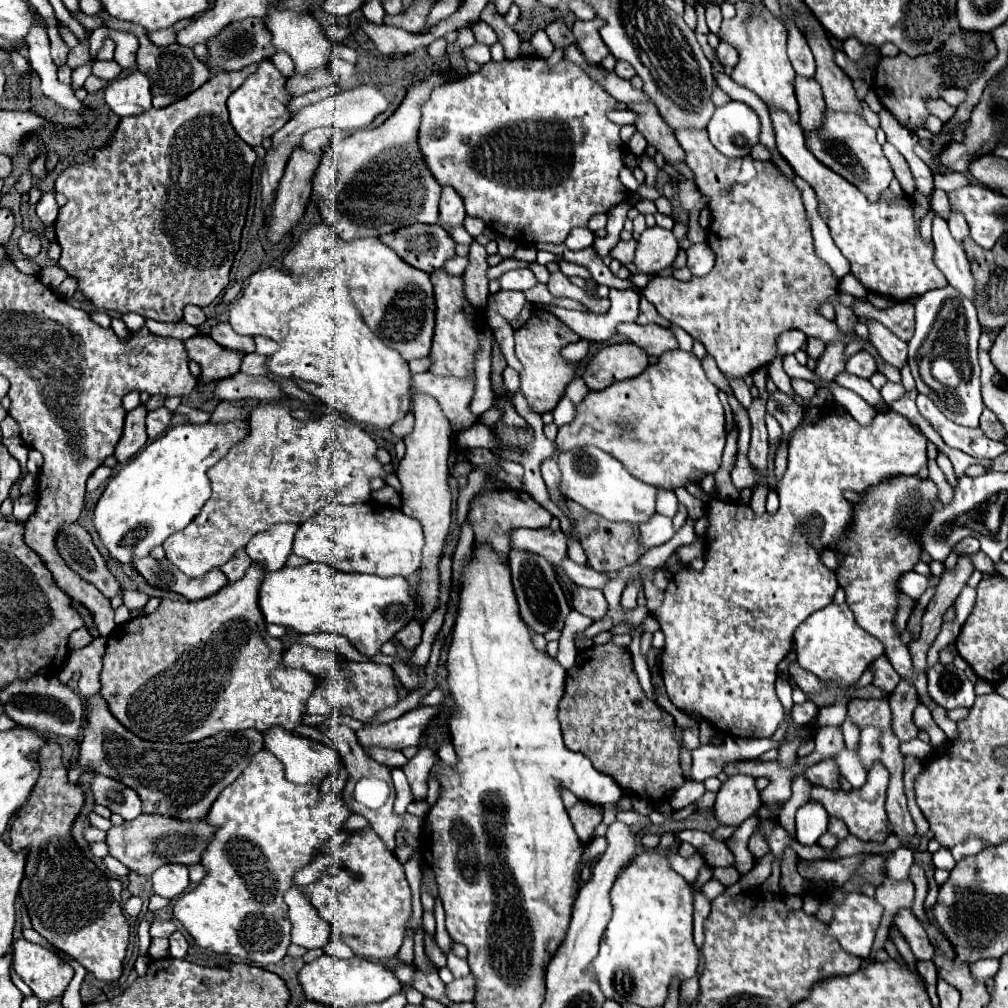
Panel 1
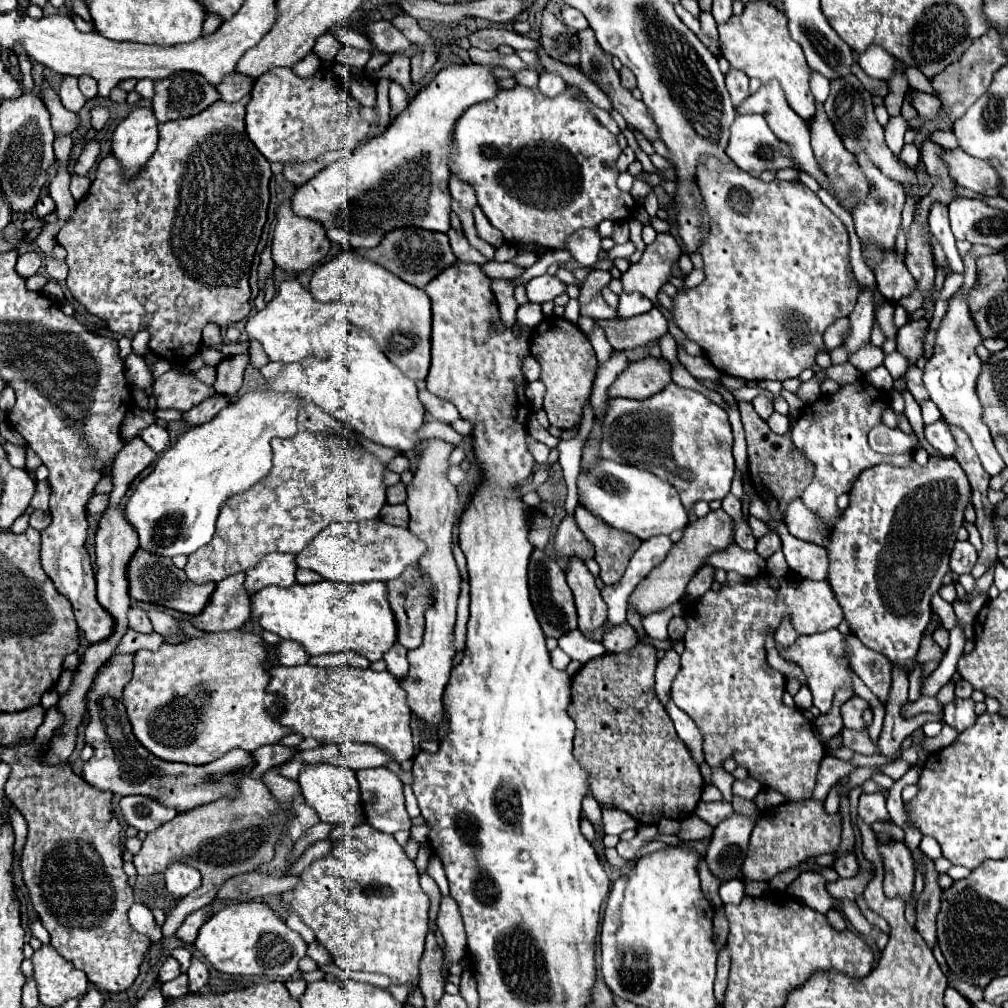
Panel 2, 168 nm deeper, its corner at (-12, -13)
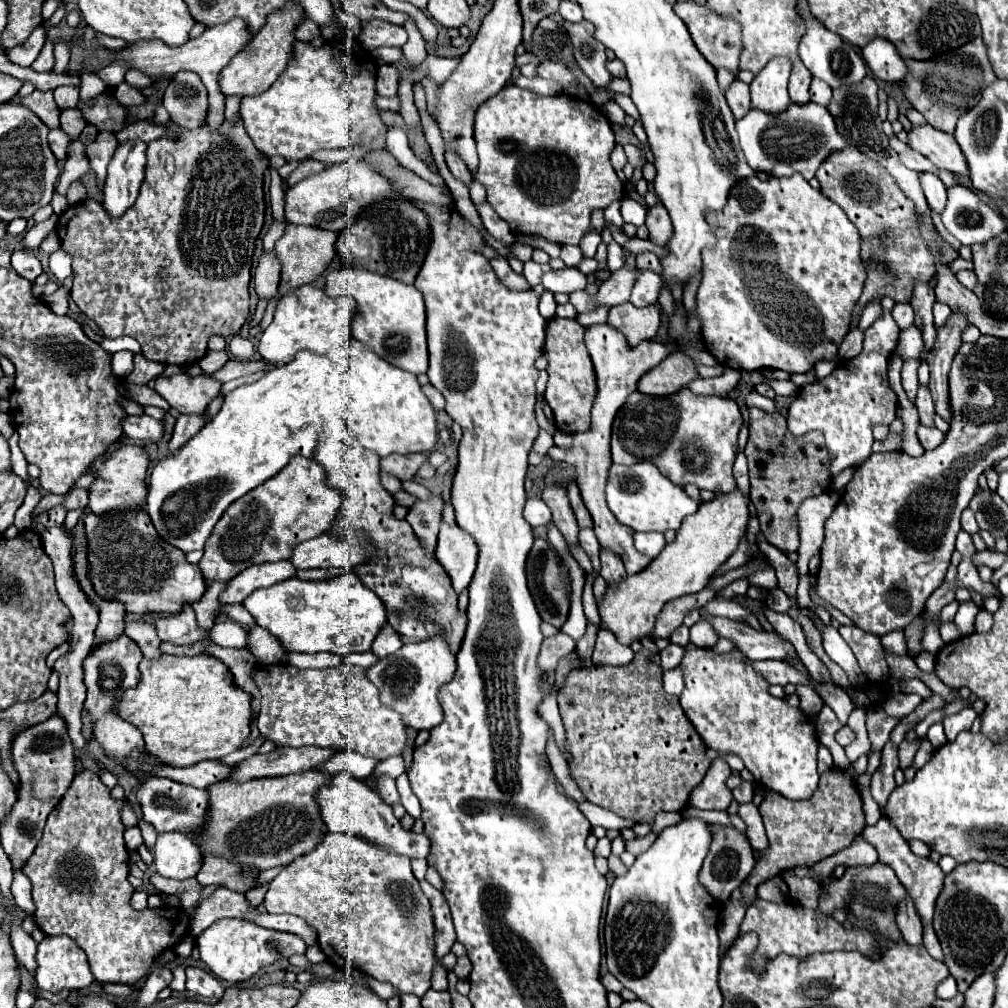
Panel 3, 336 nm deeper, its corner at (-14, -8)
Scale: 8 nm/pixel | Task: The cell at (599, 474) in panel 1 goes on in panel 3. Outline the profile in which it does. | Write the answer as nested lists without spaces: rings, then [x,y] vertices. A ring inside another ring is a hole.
[[[640,462],[632,466],[612,464],[606,484],[606,500],[612,514],[636,532],[664,532],[668,528],[678,530],[684,516],[690,516],[698,510],[698,504],[684,492],[684,488],[674,486],[650,462]]]

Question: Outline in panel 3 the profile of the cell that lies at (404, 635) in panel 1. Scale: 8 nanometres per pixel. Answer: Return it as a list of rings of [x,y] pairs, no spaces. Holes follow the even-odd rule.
[[[324,420],[322,428],[318,430],[318,446],[314,458],[328,470],[328,486],[338,488],[344,496],[340,516],[330,532],[338,534],[346,530],[346,526],[354,526],[354,530],[364,530],[378,542],[378,558],[374,562],[368,562],[366,566],[358,566],[354,572],[384,602],[388,612],[388,624],[400,634],[404,644],[422,642],[438,630],[436,624],[442,616],[436,616],[434,612],[436,608],[442,608],[440,612],[444,612],[444,620],[450,622],[450,646],[456,644],[458,652],[468,624],[466,614],[458,612],[458,596],[450,584],[450,576],[446,574],[446,570],[436,560],[432,560],[426,550],[422,550],[422,544],[418,542],[410,524],[406,520],[394,518],[394,498],[382,488],[378,478],[380,456],[372,450],[366,450],[346,428],[342,428],[342,420]]]

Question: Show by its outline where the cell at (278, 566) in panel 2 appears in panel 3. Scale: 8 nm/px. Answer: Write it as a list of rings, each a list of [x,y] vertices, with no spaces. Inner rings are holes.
[[[290,560],[254,564],[230,580],[228,588],[220,594],[220,600],[224,604],[240,604],[254,590],[272,586],[276,582],[282,582],[284,578],[292,578],[294,574],[296,574],[296,568],[292,566]]]

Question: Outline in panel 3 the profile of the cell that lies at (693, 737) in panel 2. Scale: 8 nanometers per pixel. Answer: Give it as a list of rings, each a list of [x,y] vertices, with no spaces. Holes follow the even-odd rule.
[[[674,668],[674,670],[668,670],[664,672],[664,690],[672,696],[680,696],[682,690],[684,690],[684,680],[682,680],[682,670]]]

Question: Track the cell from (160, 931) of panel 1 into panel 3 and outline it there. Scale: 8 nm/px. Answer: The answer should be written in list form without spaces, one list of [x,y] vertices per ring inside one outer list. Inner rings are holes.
[[[178,964],[178,966],[174,968],[174,980],[172,980],[170,988],[172,988],[172,990],[176,990],[176,992],[184,990],[184,982],[186,982],[186,976],[184,976],[184,970],[186,970],[186,966],[184,966],[184,964]]]

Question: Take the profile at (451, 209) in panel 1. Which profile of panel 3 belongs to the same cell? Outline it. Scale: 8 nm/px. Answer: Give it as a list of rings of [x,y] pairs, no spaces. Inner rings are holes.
[[[446,150],[446,164],[448,164],[450,172],[454,174],[454,178],[458,178],[466,186],[472,184],[472,174],[470,174],[468,166],[464,164],[462,158],[458,158],[458,154],[454,154],[454,150]]]

